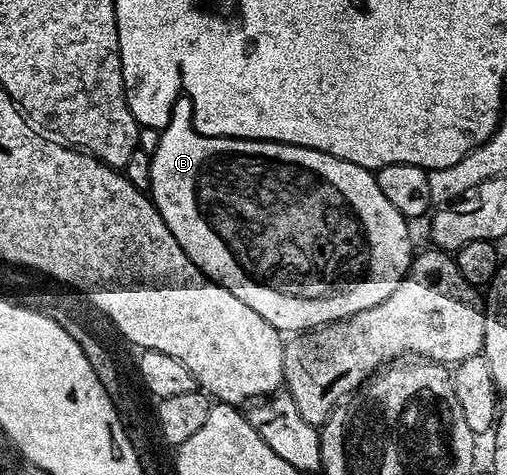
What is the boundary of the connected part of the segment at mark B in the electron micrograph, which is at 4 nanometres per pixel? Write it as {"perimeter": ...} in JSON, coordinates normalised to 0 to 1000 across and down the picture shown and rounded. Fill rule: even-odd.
{"perimeter":[[[343,240],[329,265],[316,269],[310,312],[298,318],[298,389],[290,404],[304,432],[314,440],[329,482],[345,491],[345,507],[377,541],[377,549],[394,571],[440,608],[464,617],[479,642],[503,651],[519,676],[527,676],[542,695],[556,701],[592,701],[639,680],[659,680],[671,672],[688,672],[732,642],[748,642],[779,617],[787,592],[807,571],[807,558],[819,543],[815,512],[807,505],[809,463],[755,415],[748,398],[742,366],[730,354],[710,352],[692,339],[677,339],[659,326],[623,318],[611,309],[584,309],[572,301],[529,301],[523,293],[442,293],[394,284],[381,269],[379,248],[371,240]]]}

